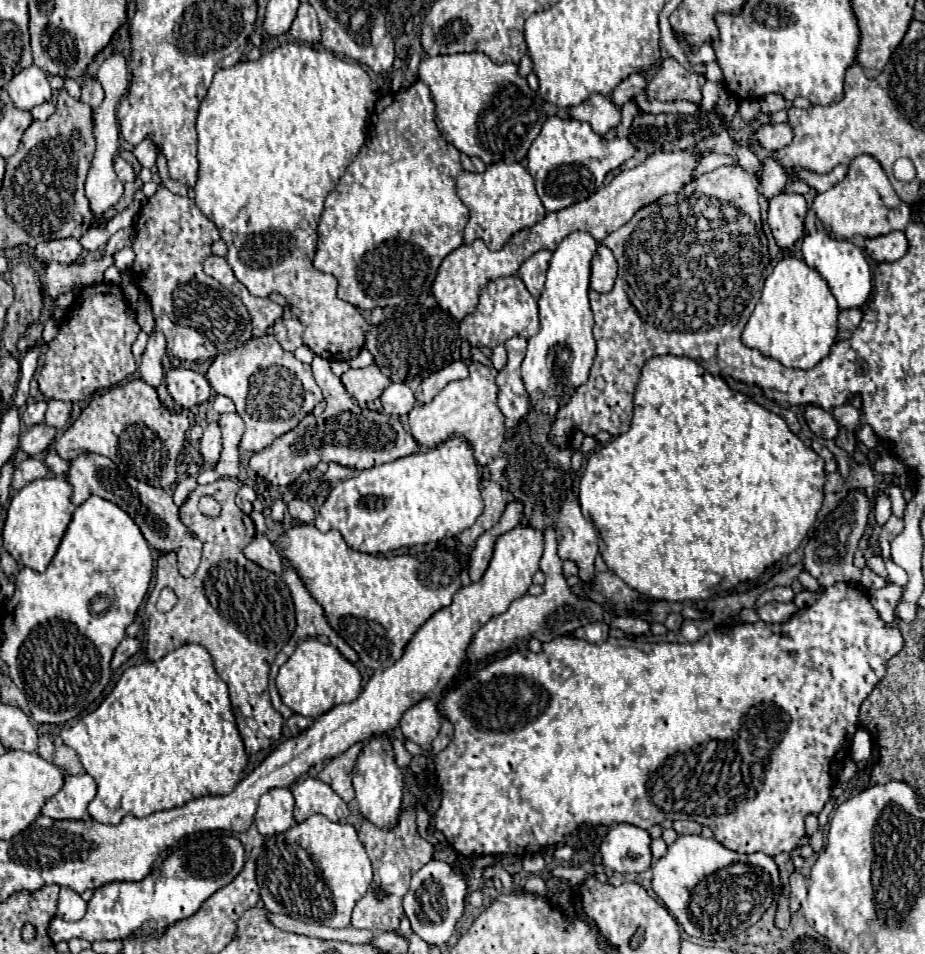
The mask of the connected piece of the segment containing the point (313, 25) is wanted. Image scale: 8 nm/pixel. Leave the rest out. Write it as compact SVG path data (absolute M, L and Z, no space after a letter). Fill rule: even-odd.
M302 3L298 15L290 27L290 35L304 43L318 43L320 41L320 23L312 5Z

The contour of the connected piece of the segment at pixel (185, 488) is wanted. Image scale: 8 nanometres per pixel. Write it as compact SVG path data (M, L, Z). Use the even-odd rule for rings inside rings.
M184 477L184 479L178 483L176 491L174 491L174 503L176 503L176 505L182 505L182 501L186 501L186 497L188 497L194 489L196 489L196 479L194 479L194 477Z

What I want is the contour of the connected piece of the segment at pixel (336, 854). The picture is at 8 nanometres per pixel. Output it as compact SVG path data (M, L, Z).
M312 815L306 821L296 823L288 831L264 839L262 851L256 857L256 881L260 887L260 899L264 901L270 913L288 915L292 919L298 919L310 925L344 929L350 925L354 905L364 897L372 881L372 865L352 825L334 823L324 815Z

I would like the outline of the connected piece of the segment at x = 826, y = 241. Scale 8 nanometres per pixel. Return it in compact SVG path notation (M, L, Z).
M816 231L816 233L810 233L804 237L802 253L804 253L806 265L812 267L814 271L818 271L826 279L832 295L838 301L840 311L858 309L868 301L870 291L872 291L872 275L870 275L870 265L860 247L856 247L854 243L844 241L844 239L838 241L832 235L828 235L826 231Z

